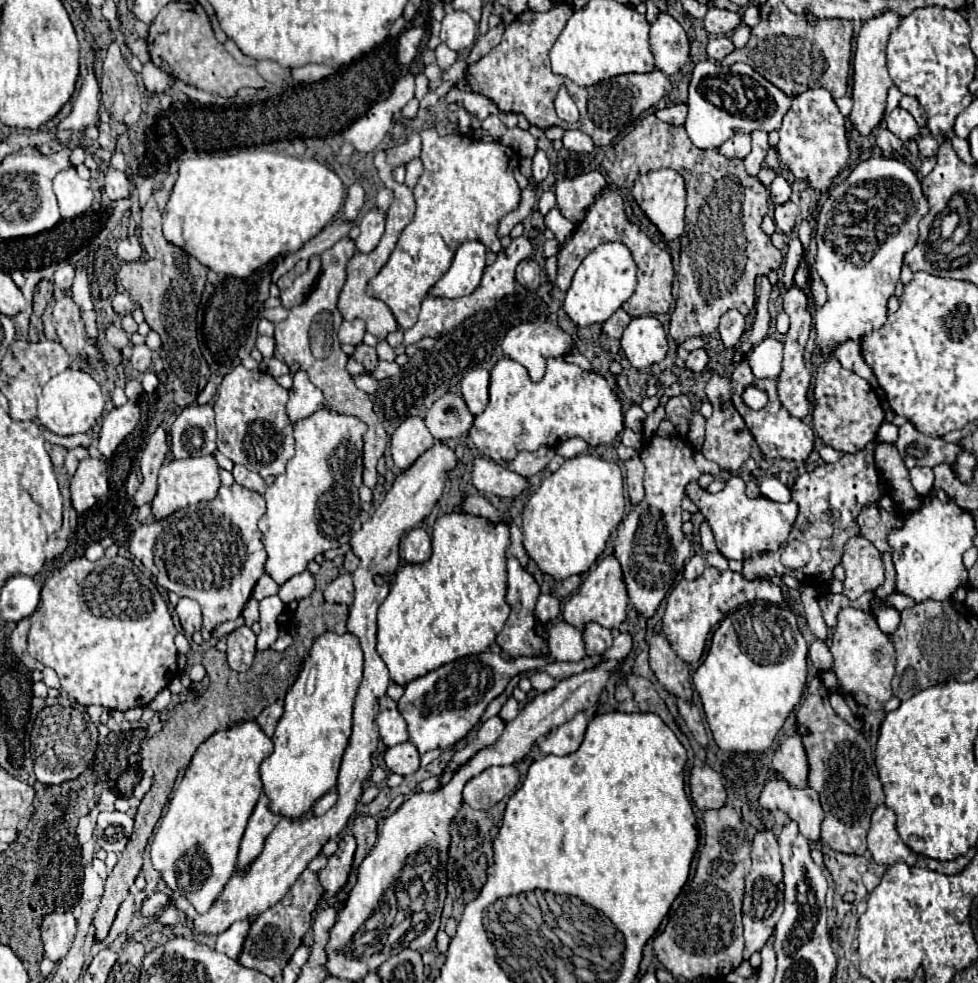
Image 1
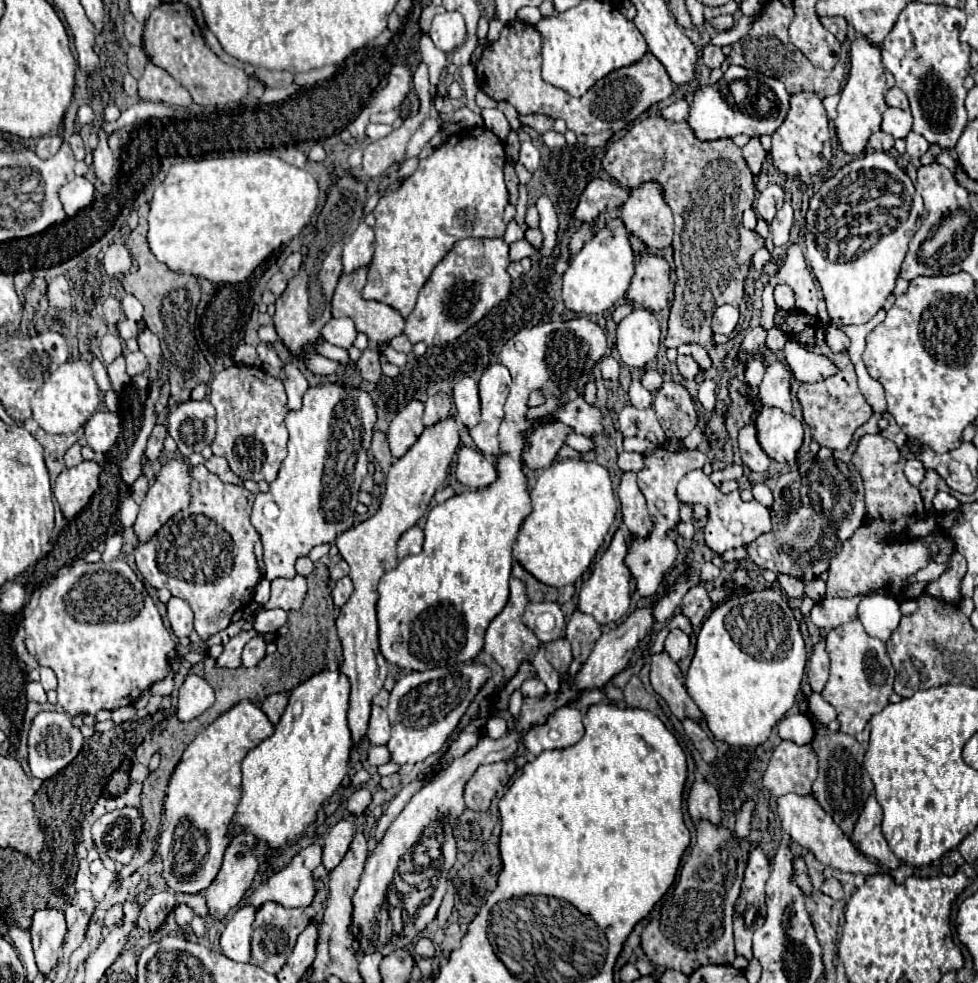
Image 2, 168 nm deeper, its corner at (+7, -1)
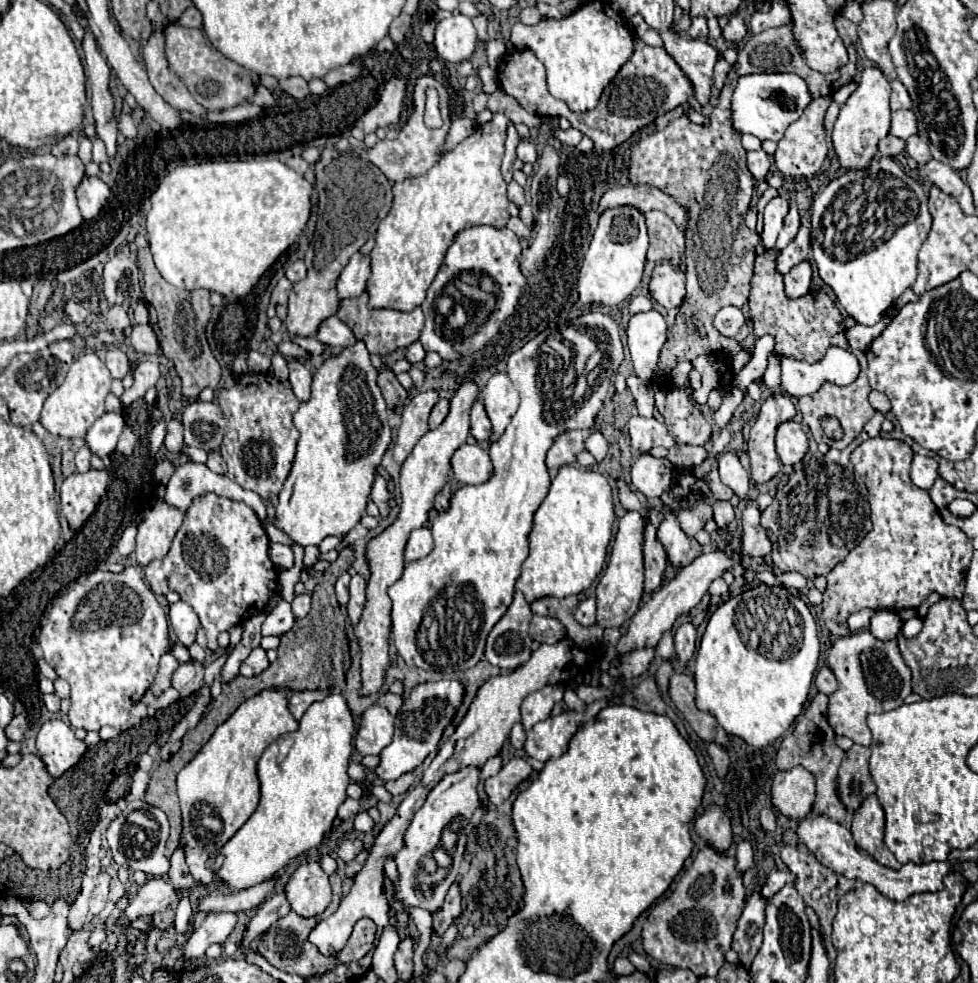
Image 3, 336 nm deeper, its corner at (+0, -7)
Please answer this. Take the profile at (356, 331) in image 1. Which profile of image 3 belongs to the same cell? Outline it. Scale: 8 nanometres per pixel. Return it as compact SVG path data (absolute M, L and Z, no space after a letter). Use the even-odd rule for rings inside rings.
M336 315L328 317L328 319L320 325L320 329L318 329L318 333L316 333L316 339L320 339L324 345L342 347L342 349L352 347L352 345L356 343L356 337L354 337L352 329L350 329L344 321L340 321Z

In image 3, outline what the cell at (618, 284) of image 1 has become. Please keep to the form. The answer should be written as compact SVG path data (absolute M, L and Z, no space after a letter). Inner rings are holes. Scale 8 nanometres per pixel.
M616 207L602 213L598 229L590 241L590 247L584 255L584 261L578 273L576 291L578 291L580 301L584 305L598 303L598 305L608 305L608 307L616 307L624 303L642 281L646 249L648 249L646 225L638 209Z

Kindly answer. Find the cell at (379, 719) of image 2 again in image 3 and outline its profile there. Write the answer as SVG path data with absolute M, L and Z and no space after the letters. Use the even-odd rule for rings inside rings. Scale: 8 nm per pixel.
M372 705L362 713L362 725L356 733L354 745L362 755L380 755L390 745L394 733L394 717L380 705Z

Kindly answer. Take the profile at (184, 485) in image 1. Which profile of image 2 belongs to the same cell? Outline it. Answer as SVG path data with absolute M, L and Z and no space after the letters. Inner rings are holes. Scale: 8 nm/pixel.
M171 459L161 467L155 483L149 487L147 497L141 503L139 517L133 525L139 543L147 543L147 539L151 539L159 531L159 527L163 527L163 523L167 523L175 513L179 513L189 505L189 485L191 485L191 475L189 475L189 465L185 461Z

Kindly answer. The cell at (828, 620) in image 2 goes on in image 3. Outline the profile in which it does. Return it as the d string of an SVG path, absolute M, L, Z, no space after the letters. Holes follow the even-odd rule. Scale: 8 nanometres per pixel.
M862 609L862 611L858 611L858 613L852 613L852 615L848 617L848 627L850 627L850 631L854 633L854 631L860 631L860 629L868 627L872 613L874 613L872 609Z

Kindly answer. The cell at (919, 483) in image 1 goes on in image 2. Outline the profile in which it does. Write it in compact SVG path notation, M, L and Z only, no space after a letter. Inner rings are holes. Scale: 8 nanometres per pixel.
M919 459L907 461L907 465L905 465L905 477L907 477L907 481L909 481L911 485L917 487L917 485L923 481L923 477L925 477L925 467L923 467L923 463L921 463Z

